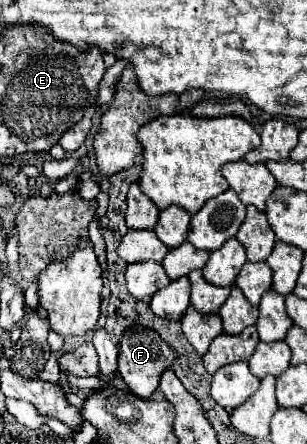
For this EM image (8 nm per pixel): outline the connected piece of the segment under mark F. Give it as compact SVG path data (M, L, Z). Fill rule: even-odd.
M132 324L120 338L120 352L118 352L118 372L122 376L122 380L128 384L130 392L136 394L138 398L150 398L152 392L158 388L160 376L166 368L172 366L176 352L160 338L158 332L140 326L140 324Z

